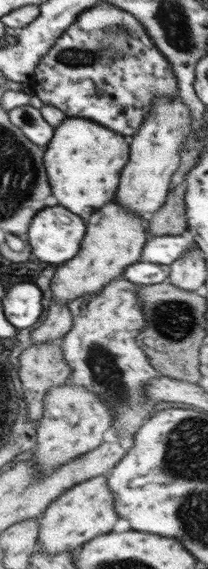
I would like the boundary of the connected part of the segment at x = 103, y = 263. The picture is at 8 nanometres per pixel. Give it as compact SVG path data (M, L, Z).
M113 199L86 221L86 234L81 249L75 257L56 270L51 282L52 299L59 305L68 305L77 300L77 297L95 295L109 283L125 279L125 269L141 261L141 253L148 237L143 219L127 214Z

